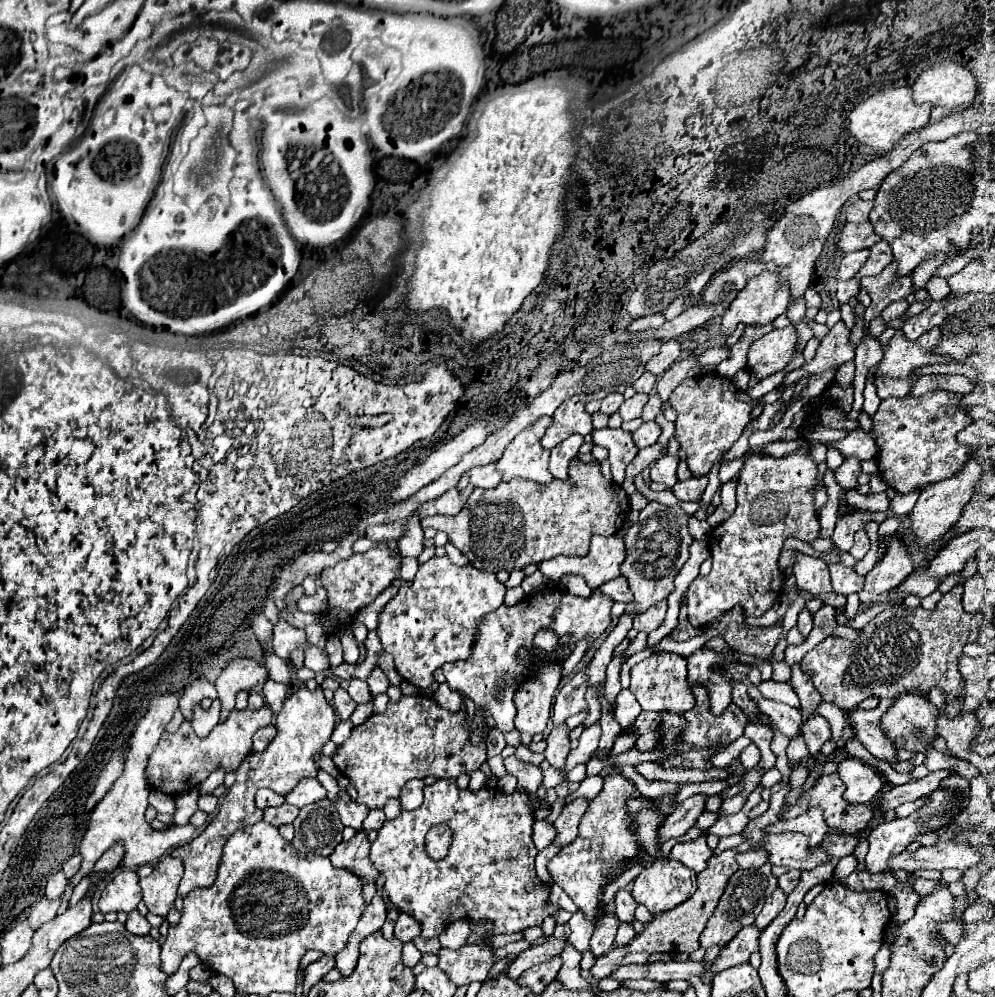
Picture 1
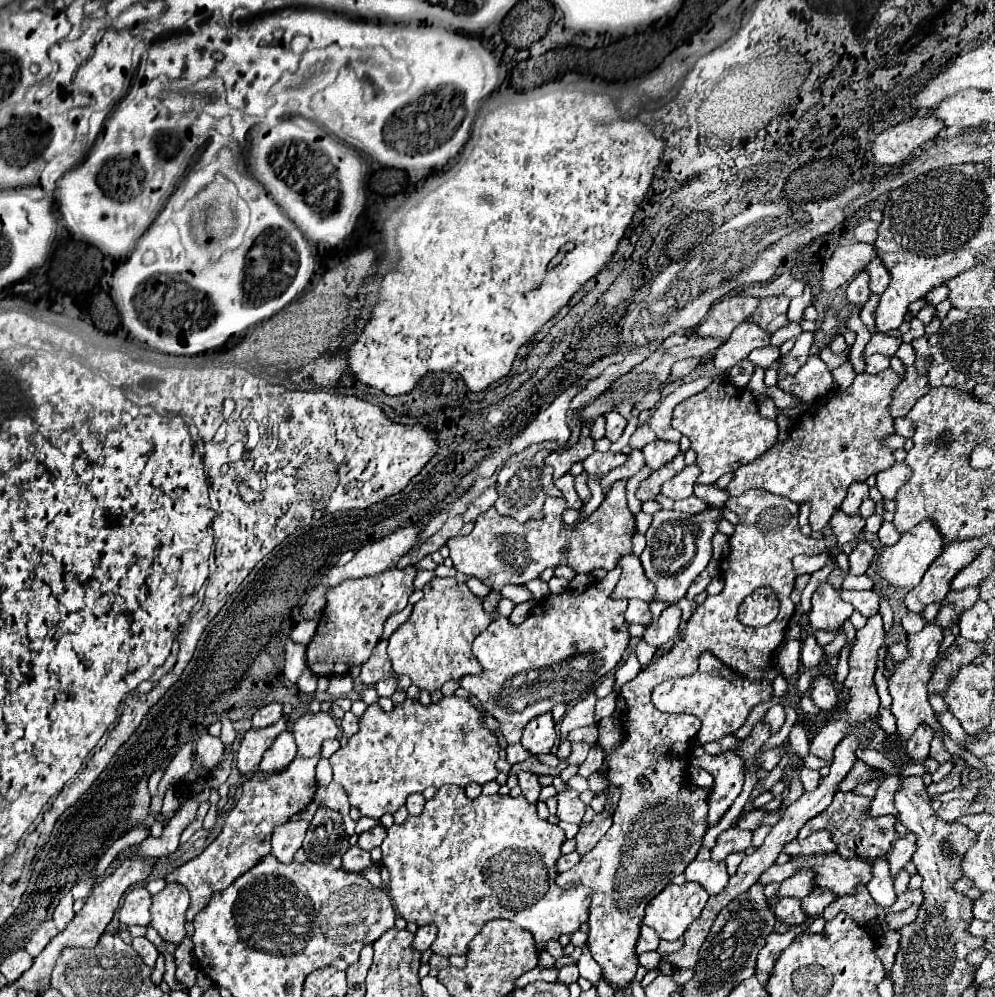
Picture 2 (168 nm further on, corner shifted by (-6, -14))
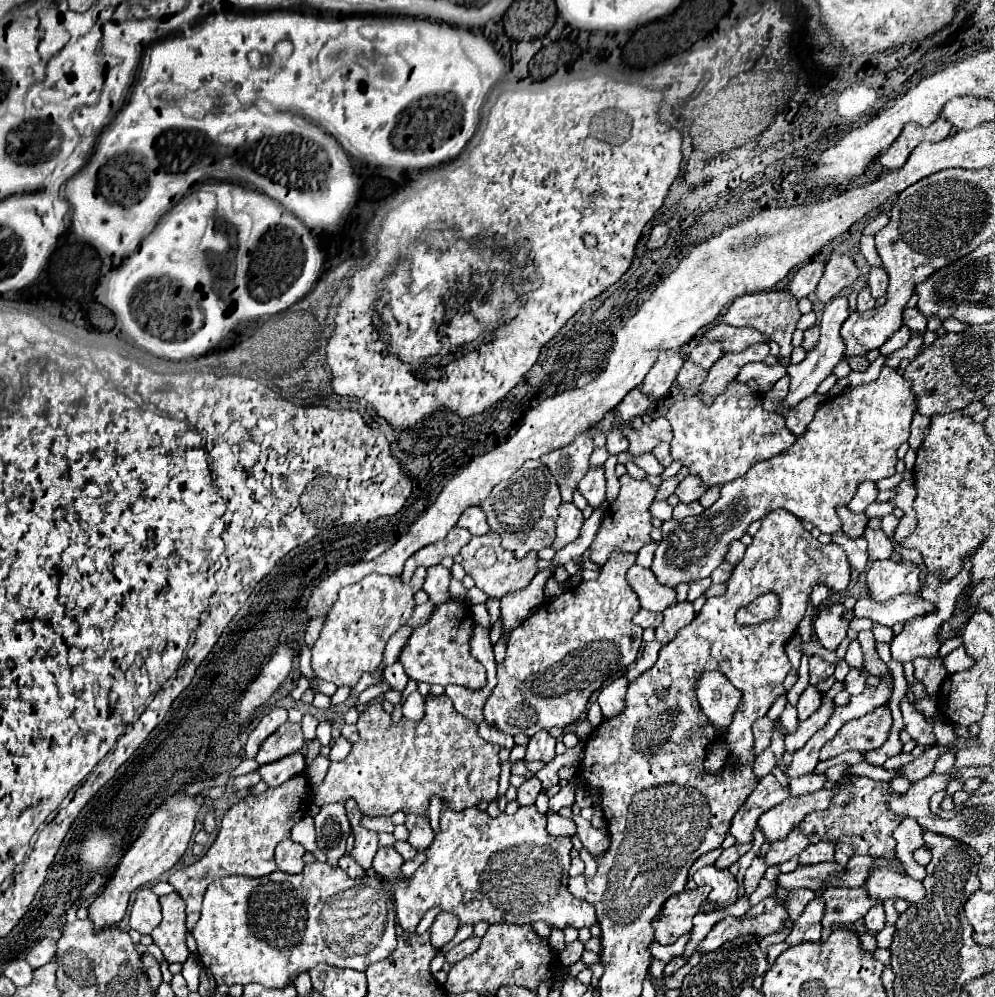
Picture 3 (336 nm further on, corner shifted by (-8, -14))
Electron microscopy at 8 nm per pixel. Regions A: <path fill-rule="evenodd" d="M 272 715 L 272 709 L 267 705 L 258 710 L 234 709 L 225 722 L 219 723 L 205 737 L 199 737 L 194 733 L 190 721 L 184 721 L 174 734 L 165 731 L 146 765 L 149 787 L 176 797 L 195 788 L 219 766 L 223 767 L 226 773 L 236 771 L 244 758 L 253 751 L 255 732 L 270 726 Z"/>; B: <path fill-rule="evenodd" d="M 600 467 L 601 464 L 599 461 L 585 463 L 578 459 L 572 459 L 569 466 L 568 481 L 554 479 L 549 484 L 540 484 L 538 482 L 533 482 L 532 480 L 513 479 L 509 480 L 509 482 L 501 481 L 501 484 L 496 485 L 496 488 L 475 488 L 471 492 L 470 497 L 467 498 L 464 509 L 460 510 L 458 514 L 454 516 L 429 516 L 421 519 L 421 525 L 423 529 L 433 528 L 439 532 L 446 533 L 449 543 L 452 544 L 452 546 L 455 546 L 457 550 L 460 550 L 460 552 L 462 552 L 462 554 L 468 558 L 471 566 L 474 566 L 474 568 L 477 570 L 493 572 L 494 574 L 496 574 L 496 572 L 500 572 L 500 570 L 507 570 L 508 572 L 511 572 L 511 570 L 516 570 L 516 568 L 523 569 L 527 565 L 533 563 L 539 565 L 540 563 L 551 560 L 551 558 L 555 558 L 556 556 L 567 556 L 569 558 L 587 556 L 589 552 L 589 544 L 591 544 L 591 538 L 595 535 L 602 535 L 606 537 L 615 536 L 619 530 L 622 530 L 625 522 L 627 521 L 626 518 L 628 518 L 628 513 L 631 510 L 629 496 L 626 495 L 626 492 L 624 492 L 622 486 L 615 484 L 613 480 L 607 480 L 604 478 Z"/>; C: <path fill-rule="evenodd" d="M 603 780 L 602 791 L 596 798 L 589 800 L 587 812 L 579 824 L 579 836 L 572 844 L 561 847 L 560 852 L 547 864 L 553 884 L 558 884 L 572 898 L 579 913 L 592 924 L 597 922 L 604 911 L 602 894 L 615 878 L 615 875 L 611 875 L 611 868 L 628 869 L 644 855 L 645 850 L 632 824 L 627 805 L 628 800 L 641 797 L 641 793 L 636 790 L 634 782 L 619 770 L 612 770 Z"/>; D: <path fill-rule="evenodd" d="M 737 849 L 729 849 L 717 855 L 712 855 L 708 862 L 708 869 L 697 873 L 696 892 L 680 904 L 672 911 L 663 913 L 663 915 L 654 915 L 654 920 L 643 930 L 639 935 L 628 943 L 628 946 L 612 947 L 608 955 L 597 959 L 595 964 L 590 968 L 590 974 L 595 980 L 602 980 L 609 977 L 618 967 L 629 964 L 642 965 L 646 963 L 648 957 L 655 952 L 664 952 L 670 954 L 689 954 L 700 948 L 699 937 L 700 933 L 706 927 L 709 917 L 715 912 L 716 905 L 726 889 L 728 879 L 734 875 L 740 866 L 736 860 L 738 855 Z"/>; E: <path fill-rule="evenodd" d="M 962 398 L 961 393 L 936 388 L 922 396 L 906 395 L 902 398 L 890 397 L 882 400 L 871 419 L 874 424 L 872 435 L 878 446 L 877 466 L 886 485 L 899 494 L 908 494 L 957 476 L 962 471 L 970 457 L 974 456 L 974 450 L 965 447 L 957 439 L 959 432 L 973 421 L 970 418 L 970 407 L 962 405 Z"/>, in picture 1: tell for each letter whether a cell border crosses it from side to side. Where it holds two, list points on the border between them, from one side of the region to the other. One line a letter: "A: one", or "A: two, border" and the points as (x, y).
A: one
B: one
C: one
D: one
E: one

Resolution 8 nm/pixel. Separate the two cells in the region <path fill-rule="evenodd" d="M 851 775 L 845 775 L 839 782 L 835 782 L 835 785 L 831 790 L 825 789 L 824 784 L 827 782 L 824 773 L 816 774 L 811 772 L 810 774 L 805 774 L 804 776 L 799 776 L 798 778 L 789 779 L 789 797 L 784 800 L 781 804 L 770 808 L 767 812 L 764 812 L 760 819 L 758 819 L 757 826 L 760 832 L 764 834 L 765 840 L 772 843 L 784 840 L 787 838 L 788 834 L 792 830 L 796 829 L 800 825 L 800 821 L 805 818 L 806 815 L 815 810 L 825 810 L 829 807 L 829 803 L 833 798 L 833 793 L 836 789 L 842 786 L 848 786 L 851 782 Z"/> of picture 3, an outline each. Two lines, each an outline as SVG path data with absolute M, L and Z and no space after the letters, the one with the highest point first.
M811 772L810 774L805 774L804 776L799 776L798 778L789 779L790 796L802 796L805 794L811 794L817 790L821 790L824 784L827 782L824 773L816 774Z
M845 775L831 790L822 788L802 796L790 796L781 804L770 808L758 819L757 826L764 834L765 840L772 843L784 840L792 830L800 825L800 821L806 815L815 810L825 810L833 798L836 789L848 786L851 782L851 775Z

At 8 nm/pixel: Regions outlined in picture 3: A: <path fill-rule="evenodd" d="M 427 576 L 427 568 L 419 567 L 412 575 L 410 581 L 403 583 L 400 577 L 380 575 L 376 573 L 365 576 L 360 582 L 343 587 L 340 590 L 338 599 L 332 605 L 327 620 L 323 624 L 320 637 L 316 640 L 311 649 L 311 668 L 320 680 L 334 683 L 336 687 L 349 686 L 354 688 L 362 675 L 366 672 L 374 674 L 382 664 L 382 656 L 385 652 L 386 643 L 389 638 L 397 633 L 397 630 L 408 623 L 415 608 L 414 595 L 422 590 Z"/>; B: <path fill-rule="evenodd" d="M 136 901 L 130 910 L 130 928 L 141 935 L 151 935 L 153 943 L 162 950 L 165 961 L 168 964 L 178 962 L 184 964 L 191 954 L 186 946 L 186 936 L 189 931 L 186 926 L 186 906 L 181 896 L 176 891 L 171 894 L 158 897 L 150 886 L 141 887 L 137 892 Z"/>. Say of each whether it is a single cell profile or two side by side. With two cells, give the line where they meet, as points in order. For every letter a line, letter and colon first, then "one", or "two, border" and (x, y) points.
A: one
B: two, border (159, 897), (158, 901), (162, 916), (160, 923), (151, 932), (151, 935)

